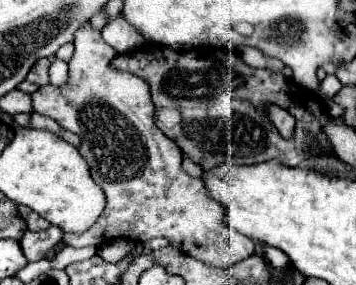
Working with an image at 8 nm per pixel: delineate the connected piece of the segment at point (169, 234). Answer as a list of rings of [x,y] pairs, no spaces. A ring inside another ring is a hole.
[[[86,25],[86,29],[78,29],[74,47],[76,51],[68,61],[70,83],[64,85],[62,89],[46,85],[30,95],[36,113],[52,117],[64,129],[82,137],[80,155],[90,165],[92,179],[102,187],[106,195],[106,207],[98,217],[98,221],[84,233],[64,233],[64,241],[72,247],[88,247],[88,245],[100,245],[100,241],[114,237],[130,237],[132,241],[142,243],[152,237],[166,237],[170,247],[218,269],[230,269],[234,263],[250,257],[256,251],[252,239],[230,229],[224,221],[222,207],[206,193],[208,191],[206,185],[180,169],[182,151],[158,129],[146,81],[134,77],[132,73],[112,71],[110,61],[116,57],[116,51],[108,47],[102,41],[100,31],[94,31],[90,25]]]

